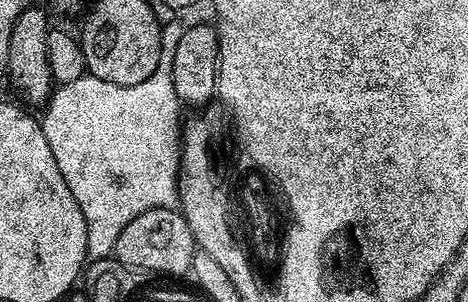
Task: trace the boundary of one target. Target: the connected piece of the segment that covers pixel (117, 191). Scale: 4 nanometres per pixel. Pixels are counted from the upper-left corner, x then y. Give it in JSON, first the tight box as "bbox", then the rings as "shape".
{"bbox":[40,20,185,260],"shape":[[[165,20],[161,24],[160,58],[158,59],[158,67],[154,71],[154,75],[150,75],[150,79],[142,79],[142,83],[134,83],[133,85],[119,85],[118,83],[106,83],[106,79],[85,75],[74,79],[74,83],[59,86],[49,97],[43,110],[43,113],[45,112],[44,117],[41,116],[40,119],[43,135],[46,136],[46,141],[50,144],[50,151],[54,154],[54,163],[58,163],[58,171],[61,172],[66,187],[70,189],[71,195],[82,210],[83,219],[86,220],[87,253],[91,260],[109,258],[115,252],[118,235],[122,233],[123,227],[147,209],[177,208],[180,199],[180,134],[182,132],[180,109],[182,110],[182,103],[174,91],[174,47],[178,47],[185,28],[185,22],[180,21]]]}

